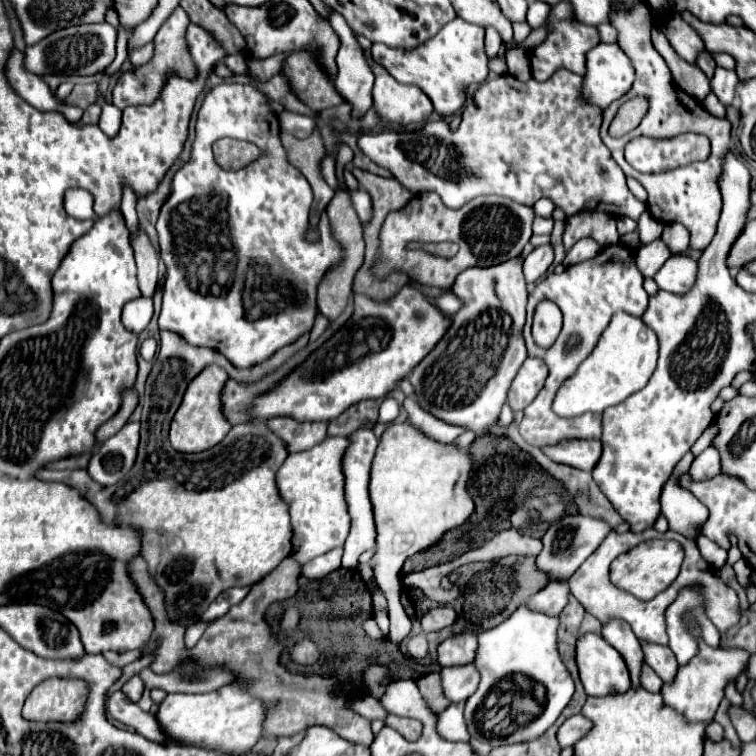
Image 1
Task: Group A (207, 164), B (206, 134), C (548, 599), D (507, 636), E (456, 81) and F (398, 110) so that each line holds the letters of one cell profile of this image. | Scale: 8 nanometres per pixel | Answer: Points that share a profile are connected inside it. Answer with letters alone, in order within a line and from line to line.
A B
C
D
E
F

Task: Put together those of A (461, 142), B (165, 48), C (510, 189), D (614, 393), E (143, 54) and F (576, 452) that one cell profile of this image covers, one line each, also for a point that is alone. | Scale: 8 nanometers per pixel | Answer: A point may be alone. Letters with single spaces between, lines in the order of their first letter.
A C
B
D
E
F

